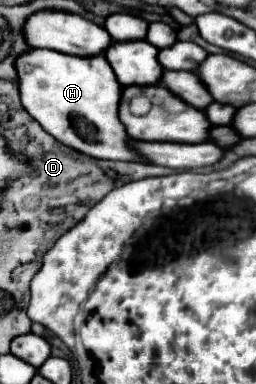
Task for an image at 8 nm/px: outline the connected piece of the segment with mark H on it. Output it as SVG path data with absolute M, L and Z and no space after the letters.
M30 50L22 54L16 60L18 70L18 82L20 82L20 96L22 106L52 134L60 144L66 144L68 148L74 148L82 154L88 154L98 160L122 160L122 162L144 162L148 164L148 158L144 158L130 142L130 136L118 116L120 98L122 98L122 84L114 76L114 70L110 68L108 60L104 56L96 58L72 58L54 50Z

